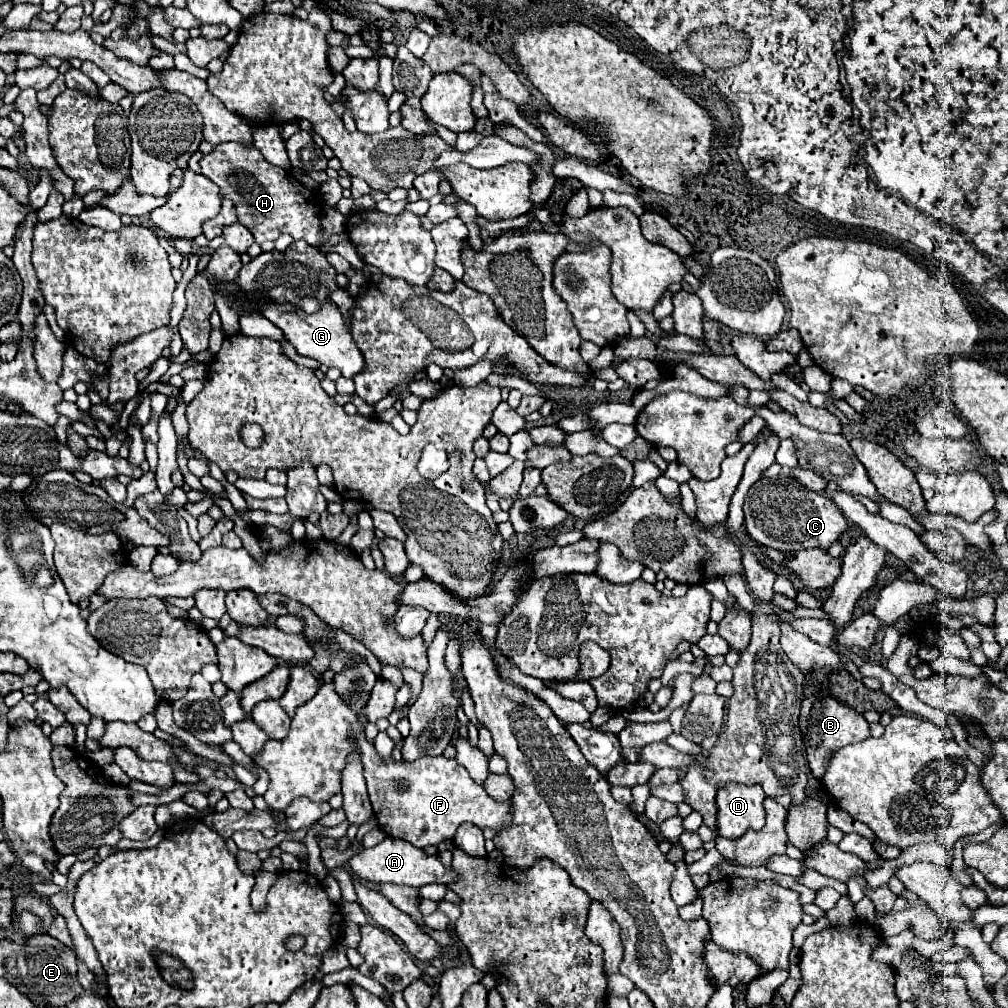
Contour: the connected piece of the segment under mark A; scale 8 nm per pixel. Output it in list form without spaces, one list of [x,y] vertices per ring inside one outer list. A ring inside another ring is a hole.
[[[386,837],[382,843],[378,843],[372,849],[364,849],[350,857],[348,867],[354,875],[358,875],[364,881],[372,881],[376,885],[380,883],[396,883],[396,885],[410,885],[410,887],[422,887],[428,883],[444,883],[456,879],[456,873],[450,867],[444,867],[436,855],[428,855],[424,849],[418,849],[410,845],[408,841],[398,841],[394,837]]]

